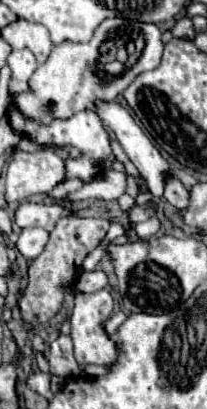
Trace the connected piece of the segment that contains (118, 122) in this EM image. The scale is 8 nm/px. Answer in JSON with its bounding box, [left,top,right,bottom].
[95,101,171,197]

